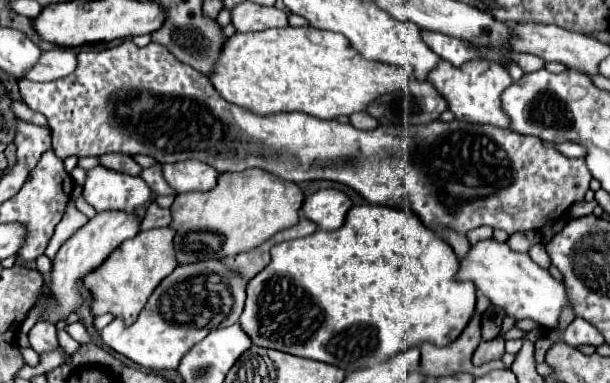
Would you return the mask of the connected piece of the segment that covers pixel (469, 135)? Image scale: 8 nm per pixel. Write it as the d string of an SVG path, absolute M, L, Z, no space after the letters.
M125 39L121 45L103 51L81 51L71 75L49 83L21 79L19 91L21 99L33 111L47 117L53 135L53 153L59 159L71 155L99 157L103 153L143 153L159 163L197 159L213 165L219 173L257 167L293 183L315 179L337 181L355 189L369 203L411 209L421 217L423 225L439 237L445 237L449 231L467 235L467 231L481 225L503 229L507 235L541 229L549 219L563 217L573 203L583 201L589 181L593 179L585 159L569 159L557 149L545 147L537 137L525 137L511 129L497 129L493 125L469 125L455 119L449 123L431 121L409 127L379 125L371 131L357 131L335 119L313 121L313 117L303 117L303 113L253 117L247 109L229 105L221 95L217 95L205 75L181 63L159 43L137 47L131 39Z

